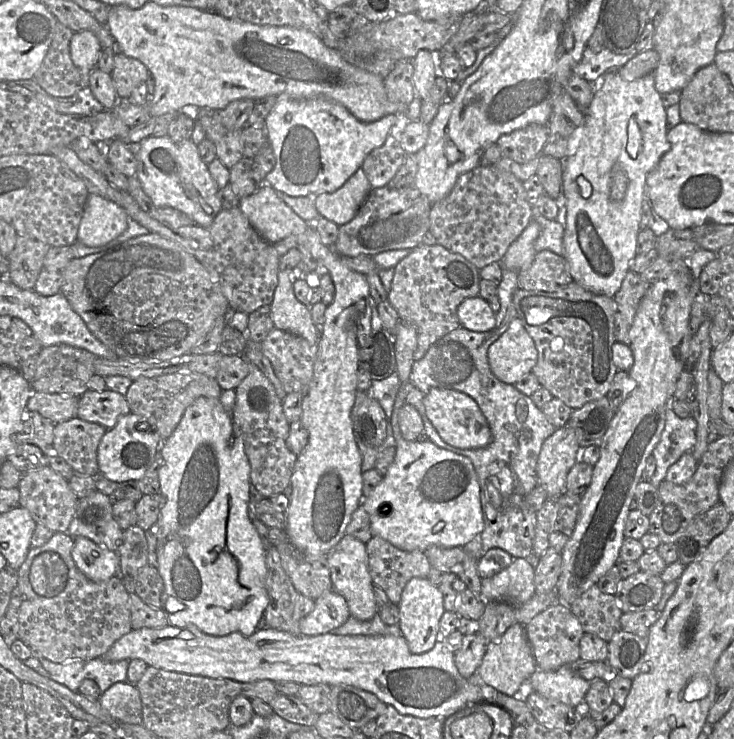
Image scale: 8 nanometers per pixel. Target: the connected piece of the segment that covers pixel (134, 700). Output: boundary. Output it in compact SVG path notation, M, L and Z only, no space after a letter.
M128 681L117 682L101 693L101 706L118 722L142 723L142 703L140 693Z

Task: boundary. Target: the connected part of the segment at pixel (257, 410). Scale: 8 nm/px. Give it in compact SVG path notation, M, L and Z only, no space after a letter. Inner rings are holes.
M248 363L248 366L248 375L235 389L236 399L231 415L244 442L251 467L251 485L264 498L269 498L283 493L290 485L297 455L287 445L290 423L284 414L282 401L263 372L252 363Z

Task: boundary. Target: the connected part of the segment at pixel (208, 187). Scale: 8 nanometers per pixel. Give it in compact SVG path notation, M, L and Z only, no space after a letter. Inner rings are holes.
M168 135L150 136L140 142L136 160L135 177L155 206L179 210L201 227L210 226L223 209L217 195L219 188L193 141L175 141Z

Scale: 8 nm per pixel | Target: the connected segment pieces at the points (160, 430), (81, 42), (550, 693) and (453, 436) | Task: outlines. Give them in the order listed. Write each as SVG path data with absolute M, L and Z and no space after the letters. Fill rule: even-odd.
M174 373L152 378L141 377L134 380L125 398L132 413L141 416L148 425L140 425L141 430L154 430L162 443L167 440L179 424L185 410L200 397L220 399L222 389L216 378L199 373Z
M91 31L75 32L70 41L70 56L81 72L90 72L96 68L98 55L102 50L97 36Z
M573 666L554 671L537 669L527 682L534 692L573 707L584 701L591 684L579 676Z
M431 388L425 394L423 404L427 419L445 443L460 449L478 449L491 441L488 422L470 396L452 389Z

